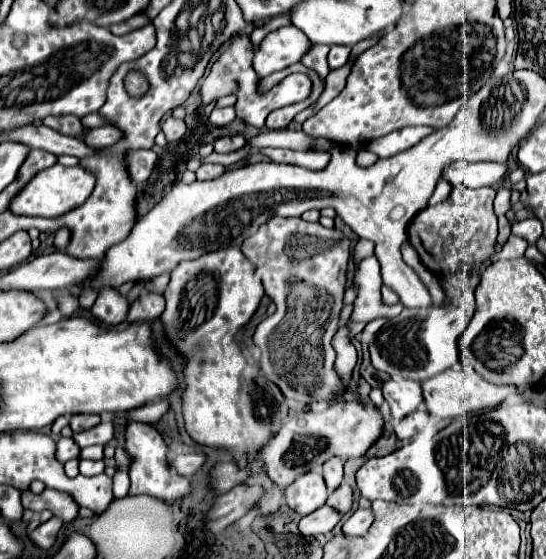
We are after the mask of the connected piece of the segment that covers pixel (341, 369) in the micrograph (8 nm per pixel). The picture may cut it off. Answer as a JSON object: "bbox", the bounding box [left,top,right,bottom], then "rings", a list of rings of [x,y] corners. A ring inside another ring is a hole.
{"bbox":[332,325,358,389],"rings":[[[340,325],[338,331],[332,337],[332,347],[336,351],[336,361],[334,361],[334,371],[342,383],[342,389],[348,387],[350,377],[352,377],[352,369],[358,361],[356,357],[356,347],[350,341],[350,329],[346,325]]]}

